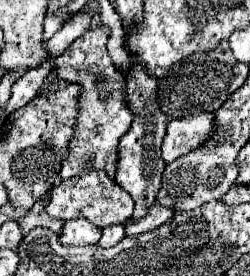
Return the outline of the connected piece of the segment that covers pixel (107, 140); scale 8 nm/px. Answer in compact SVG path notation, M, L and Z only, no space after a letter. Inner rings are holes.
M98 24L98 26L90 28L88 32L84 32L78 40L74 40L72 46L66 48L64 54L56 56L56 62L54 62L52 72L58 78L62 78L66 82L76 82L82 88L80 98L78 98L80 110L76 116L74 134L68 144L70 150L68 150L68 156L62 162L62 170L60 170L60 178L64 178L64 180L84 172L90 166L94 166L98 170L106 170L106 174L110 178L114 178L118 158L120 158L118 156L120 138L128 132L128 128L134 120L134 114L126 102L124 74L112 64L112 60L106 52L108 36L110 36L110 28L104 24Z

